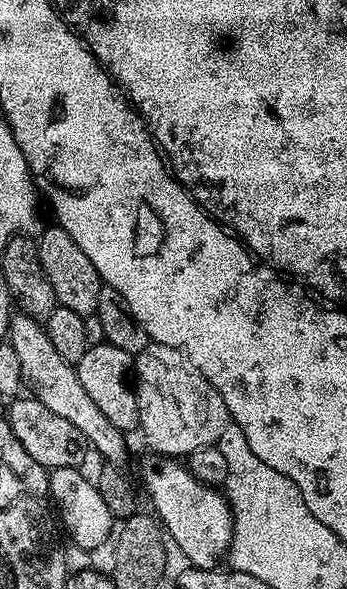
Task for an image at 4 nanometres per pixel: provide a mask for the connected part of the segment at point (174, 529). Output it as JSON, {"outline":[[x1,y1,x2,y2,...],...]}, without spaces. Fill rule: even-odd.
{"outline":[[157,453,147,454,142,463,142,483,154,502,153,510,157,519,165,528,169,542,182,550,185,561,192,567,217,567,227,558,230,545,234,542,234,512,230,509,230,502,219,488,210,487,202,483,190,472,185,462,168,455]]}

